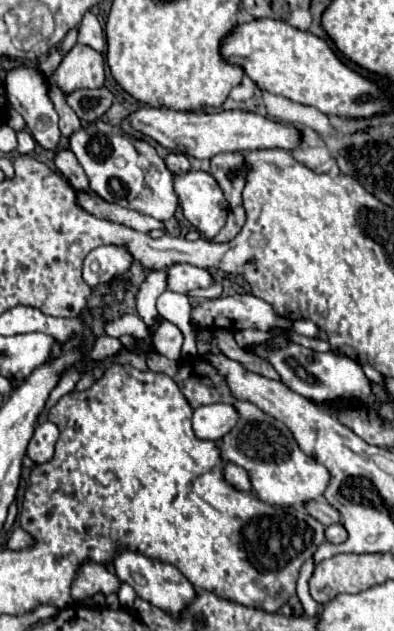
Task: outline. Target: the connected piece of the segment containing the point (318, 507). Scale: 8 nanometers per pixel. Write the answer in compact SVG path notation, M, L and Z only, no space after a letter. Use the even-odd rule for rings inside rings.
M324 497L318 499L318 501L306 503L306 509L308 509L308 513L310 513L314 519L318 519L324 527L334 525L334 523L340 523L340 513L338 513Z

